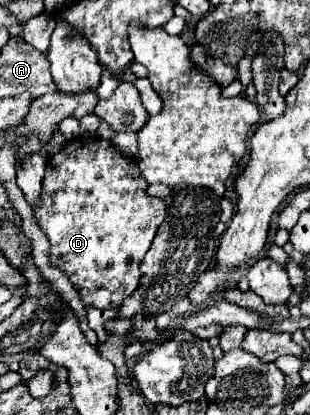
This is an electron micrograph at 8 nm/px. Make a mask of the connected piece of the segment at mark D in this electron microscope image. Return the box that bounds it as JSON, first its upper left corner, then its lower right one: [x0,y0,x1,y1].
[33,117,167,309]

